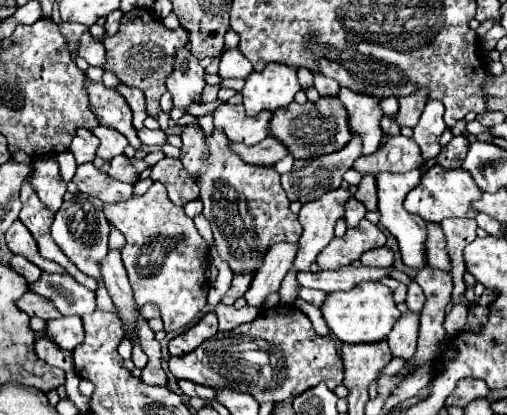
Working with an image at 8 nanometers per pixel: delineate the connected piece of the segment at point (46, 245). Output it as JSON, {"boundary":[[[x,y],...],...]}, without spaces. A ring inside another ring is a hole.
{"boundary":[[[26,179],[22,183],[22,189],[20,189],[20,201],[22,201],[22,211],[20,211],[20,221],[26,225],[26,229],[34,235],[36,243],[38,243],[38,249],[40,249],[40,255],[42,257],[48,257],[56,263],[60,263],[80,285],[88,287],[88,289],[96,289],[96,281],[84,273],[80,273],[70,261],[68,257],[64,257],[64,253],[60,253],[60,249],[56,249],[56,243],[52,241],[48,229],[52,225],[52,217],[54,215],[48,215],[44,205],[40,205],[40,199],[36,197],[36,191],[32,189],[32,183]]]}

